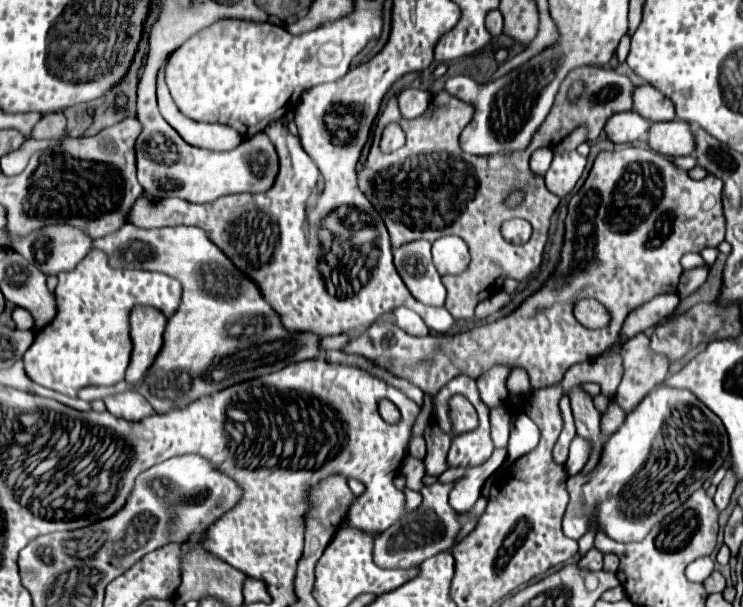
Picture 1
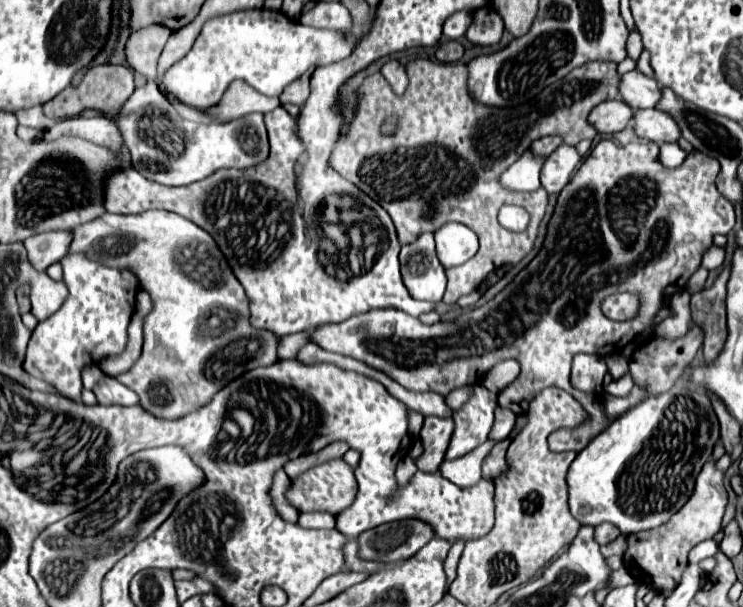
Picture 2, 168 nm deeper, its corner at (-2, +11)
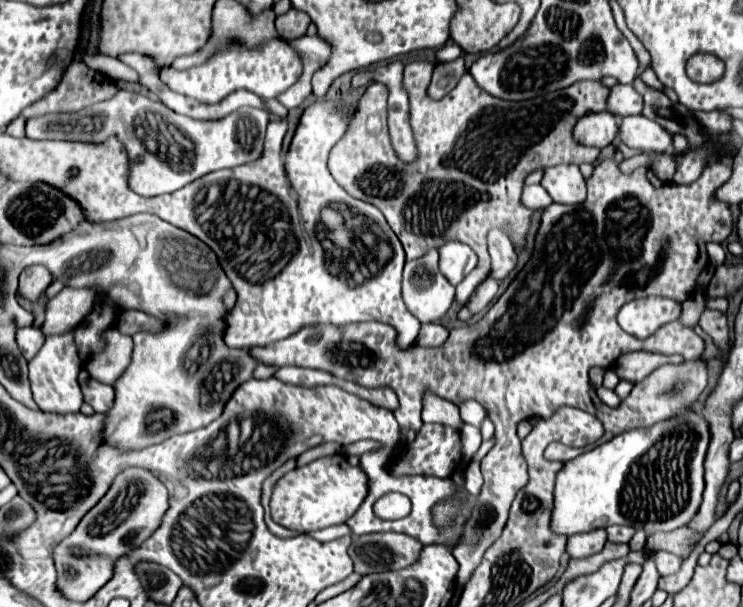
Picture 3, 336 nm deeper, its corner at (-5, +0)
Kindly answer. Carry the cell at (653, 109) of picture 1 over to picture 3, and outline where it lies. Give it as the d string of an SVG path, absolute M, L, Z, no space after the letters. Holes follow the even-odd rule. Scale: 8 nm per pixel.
M616 84L608 96L608 110L620 118L640 114L642 112L642 96L638 96L638 92L632 84L630 86Z

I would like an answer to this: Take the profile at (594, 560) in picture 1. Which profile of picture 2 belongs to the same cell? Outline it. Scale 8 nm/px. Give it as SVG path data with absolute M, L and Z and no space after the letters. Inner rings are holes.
M601 523L601 525L595 527L595 539L597 539L599 545L605 545L605 543L617 539L619 533L621 533L621 531L619 531L613 523Z

